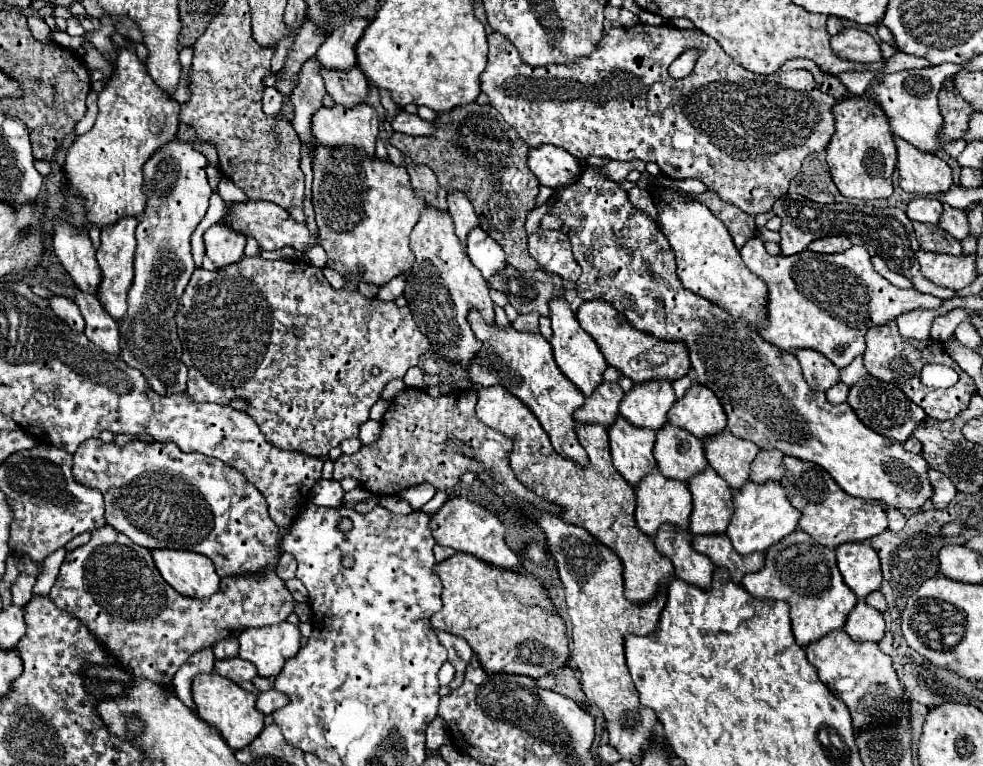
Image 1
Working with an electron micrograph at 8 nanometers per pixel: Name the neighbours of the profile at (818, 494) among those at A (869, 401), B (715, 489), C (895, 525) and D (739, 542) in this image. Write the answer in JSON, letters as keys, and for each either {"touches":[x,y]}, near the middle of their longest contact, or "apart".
{"A":"apart","B":"apart","C":{"touches":[887,517]},"D":{"touches":[791,503]}}

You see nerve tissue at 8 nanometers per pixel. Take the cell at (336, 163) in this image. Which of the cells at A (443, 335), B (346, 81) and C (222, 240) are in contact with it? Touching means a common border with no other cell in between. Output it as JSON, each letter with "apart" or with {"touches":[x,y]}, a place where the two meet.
{"A":{"touches":[409,237]},"B":"apart","C":"apart"}

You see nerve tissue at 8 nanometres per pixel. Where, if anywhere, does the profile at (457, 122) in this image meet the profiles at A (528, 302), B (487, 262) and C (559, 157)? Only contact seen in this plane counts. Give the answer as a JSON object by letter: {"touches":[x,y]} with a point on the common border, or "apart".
{"A":{"touches":[520,270]},"B":{"touches":[494,241]},"C":{"touches":[531,169]}}

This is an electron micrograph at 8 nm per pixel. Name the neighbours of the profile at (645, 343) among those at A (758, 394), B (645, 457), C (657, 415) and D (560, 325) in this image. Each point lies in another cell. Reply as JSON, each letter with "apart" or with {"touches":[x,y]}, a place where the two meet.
{"A":{"touches":[643,331]},"B":"apart","C":{"touches":[653,379]},"D":{"touches":[592,339]}}

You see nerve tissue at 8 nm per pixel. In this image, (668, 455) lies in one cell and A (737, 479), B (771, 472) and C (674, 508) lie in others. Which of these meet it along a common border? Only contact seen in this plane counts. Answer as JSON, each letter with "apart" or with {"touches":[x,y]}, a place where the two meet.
{"A":{"touches":[704,453]},"B":"apart","C":{"touches":[669,477]}}

